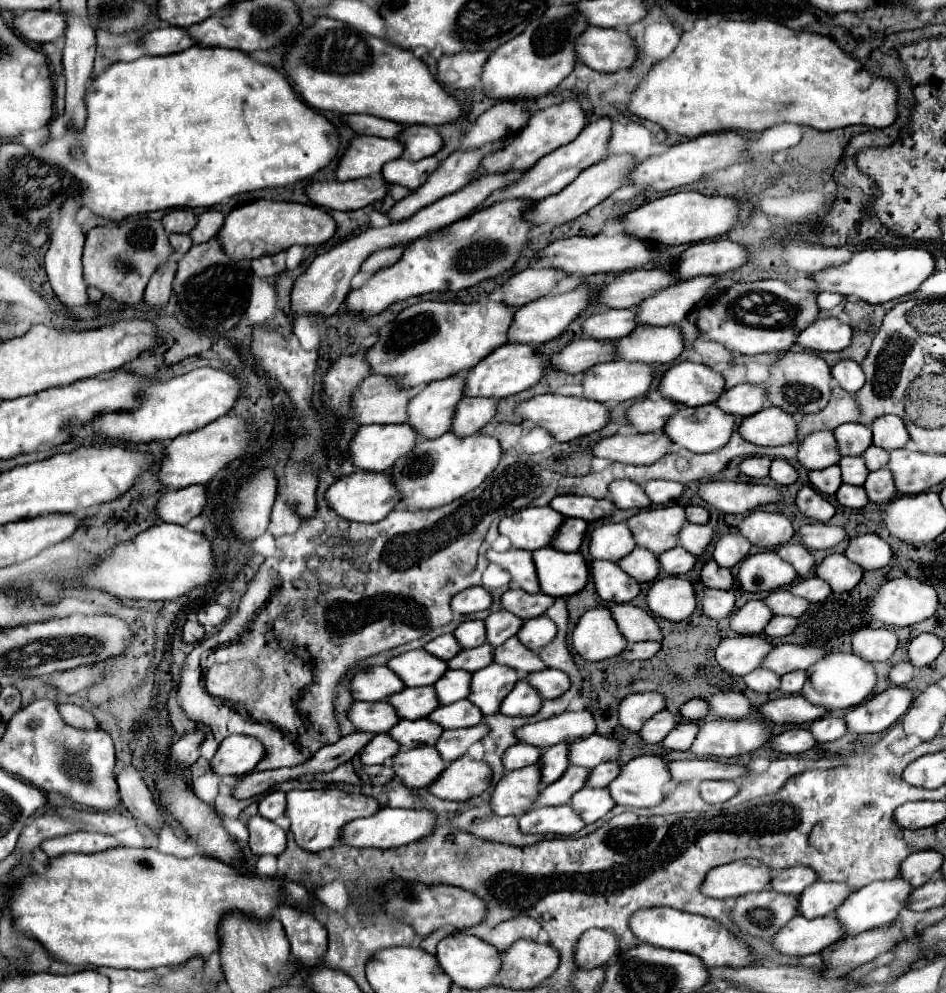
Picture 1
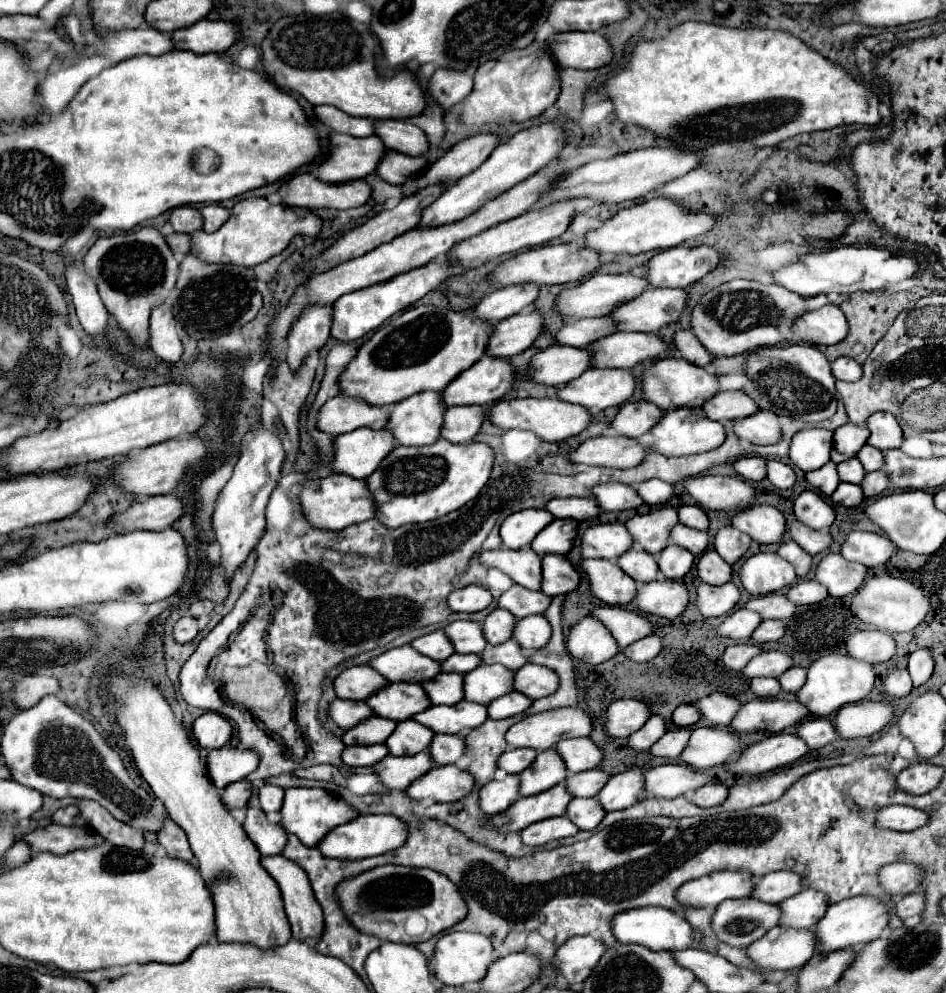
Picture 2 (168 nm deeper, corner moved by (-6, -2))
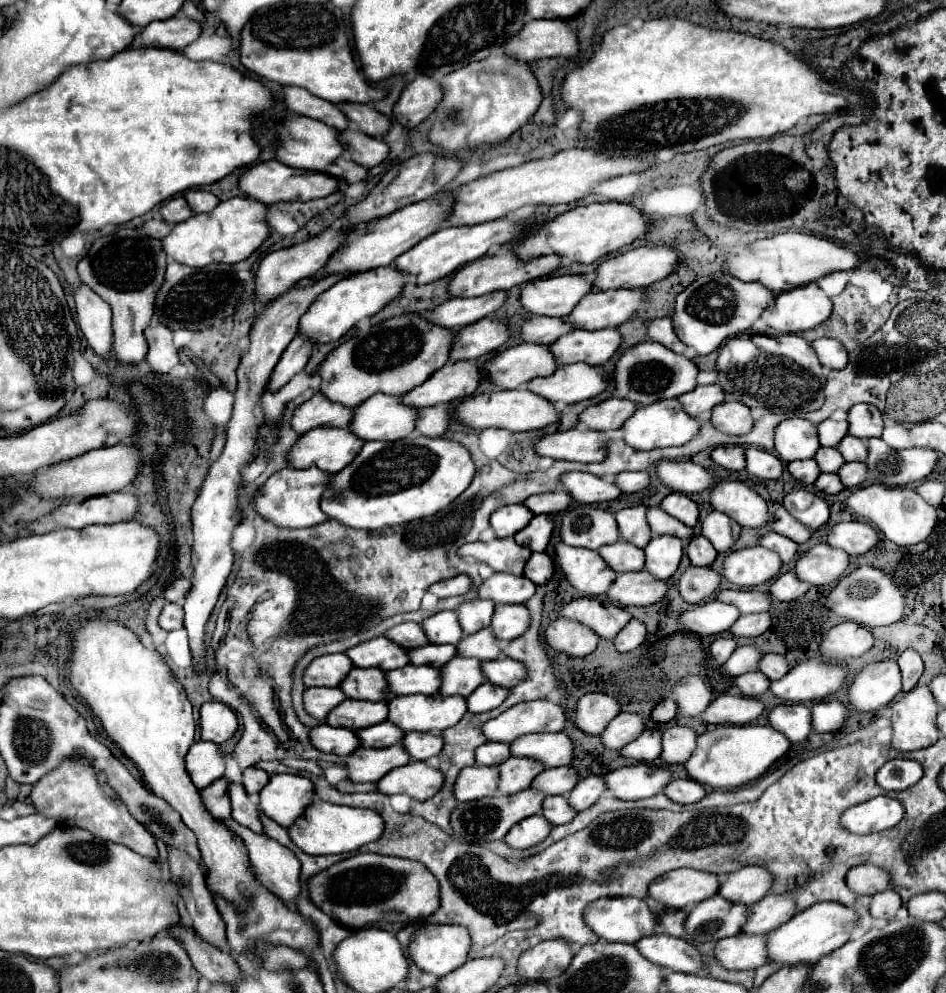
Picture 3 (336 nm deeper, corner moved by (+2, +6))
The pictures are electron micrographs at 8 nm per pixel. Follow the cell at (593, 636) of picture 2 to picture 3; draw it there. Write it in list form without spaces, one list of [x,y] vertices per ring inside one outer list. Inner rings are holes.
[[[559,617],[547,627],[545,641],[555,651],[563,651],[573,657],[585,657],[595,651],[599,643],[599,635],[587,629],[587,625],[583,623]]]

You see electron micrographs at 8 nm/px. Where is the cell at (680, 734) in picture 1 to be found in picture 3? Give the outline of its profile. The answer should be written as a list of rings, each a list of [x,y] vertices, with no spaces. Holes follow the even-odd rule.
[[[647,729],[635,741],[631,741],[623,749],[619,749],[619,753],[623,757],[633,757],[633,759],[651,763],[653,759],[657,759],[661,755],[661,739],[663,739],[663,733],[659,729]]]

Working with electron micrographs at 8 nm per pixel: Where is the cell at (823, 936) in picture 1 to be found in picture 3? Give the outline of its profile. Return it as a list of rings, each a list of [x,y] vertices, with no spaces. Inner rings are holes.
[[[739,933],[727,939],[717,941],[715,957],[721,961],[725,969],[757,969],[761,965],[767,965],[767,935],[755,935],[747,937],[747,933]]]

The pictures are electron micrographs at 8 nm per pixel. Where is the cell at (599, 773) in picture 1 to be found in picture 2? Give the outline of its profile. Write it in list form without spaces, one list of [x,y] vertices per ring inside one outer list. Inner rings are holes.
[[[593,769],[593,771],[587,771],[587,773],[569,775],[565,779],[565,785],[567,785],[567,791],[569,791],[571,797],[595,797],[595,793],[599,793],[599,789],[607,781],[609,781],[607,773]]]

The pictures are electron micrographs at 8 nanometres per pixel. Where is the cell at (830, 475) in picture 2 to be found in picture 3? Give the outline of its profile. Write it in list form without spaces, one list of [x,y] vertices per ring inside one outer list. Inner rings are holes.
[[[815,459],[793,461],[793,463],[787,465],[787,469],[789,469],[789,473],[791,473],[797,481],[801,481],[801,483],[805,483],[805,485],[815,483],[817,477],[821,475],[821,469],[819,469],[819,465],[817,465]]]

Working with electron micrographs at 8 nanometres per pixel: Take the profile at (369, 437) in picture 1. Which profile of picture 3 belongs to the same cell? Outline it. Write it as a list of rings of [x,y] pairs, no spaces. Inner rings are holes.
[[[317,427],[301,435],[295,449],[289,451],[289,465],[295,469],[319,467],[331,475],[345,469],[363,449],[365,441],[349,433],[349,427]]]

